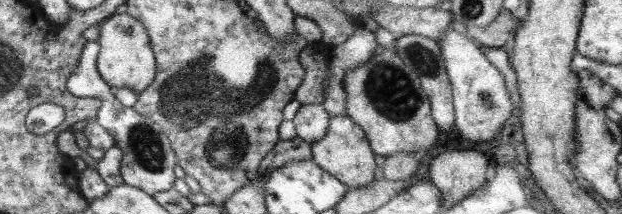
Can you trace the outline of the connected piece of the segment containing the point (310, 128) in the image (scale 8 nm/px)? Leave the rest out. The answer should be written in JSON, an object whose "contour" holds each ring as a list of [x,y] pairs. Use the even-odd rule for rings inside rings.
{"contour":[[[303,104],[292,122],[297,136],[311,144],[325,136],[329,129],[329,118],[322,104]]]}

